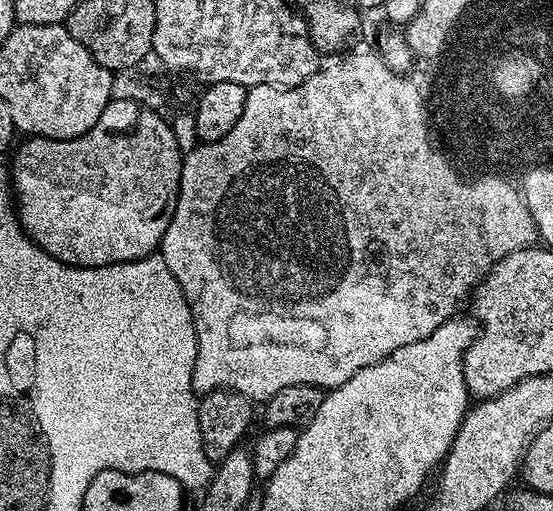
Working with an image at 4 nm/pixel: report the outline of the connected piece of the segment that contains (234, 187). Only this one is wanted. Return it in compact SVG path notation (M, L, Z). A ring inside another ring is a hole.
M352 51L329 55L320 71L293 88L259 84L248 89L246 110L242 110L242 118L238 118L234 130L218 138L218 142L197 143L197 148L184 156L174 214L170 226L166 226L158 255L170 266L170 274L178 278L178 286L182 286L194 318L196 361L192 390L197 394L227 388L229 392L241 392L253 402L265 402L286 386L309 384L323 390L342 386L358 370L374 366L374 362L382 362L394 350L434 334L457 311L456 303L464 295L465 299L499 260L514 250L529 247L537 239L536 225L517 185L507 184L500 176L464 180L463 174L448 161L447 154L432 145L432 136L428 133L430 112L420 112L421 96L414 92L412 108L398 108L401 73L394 71L379 51ZM378 112L394 112L394 116L382 122L382 114Z

